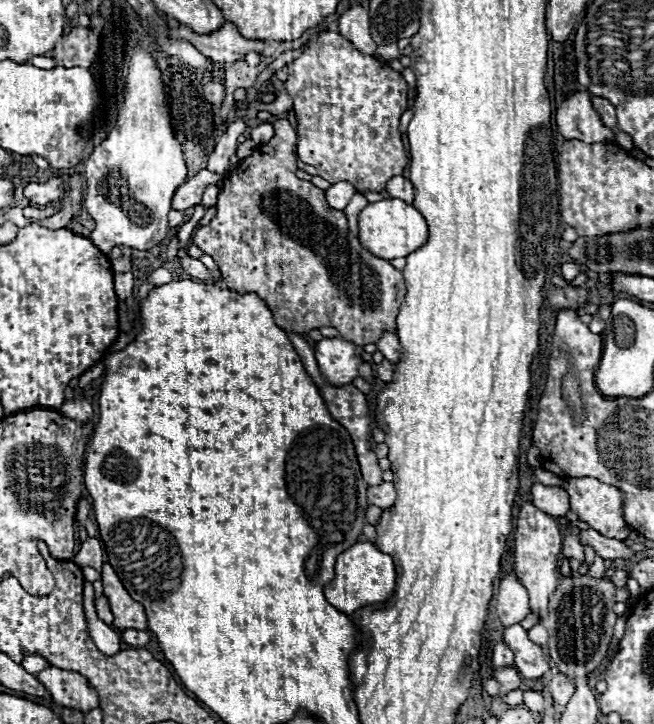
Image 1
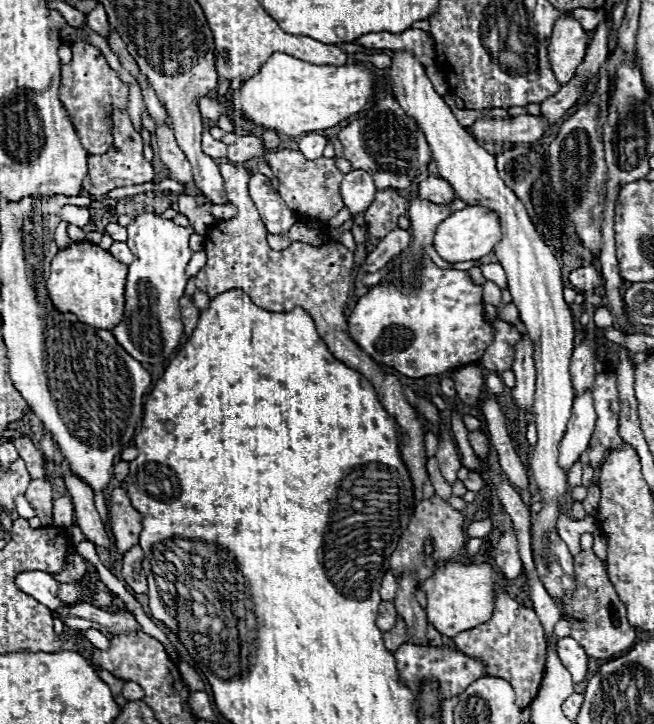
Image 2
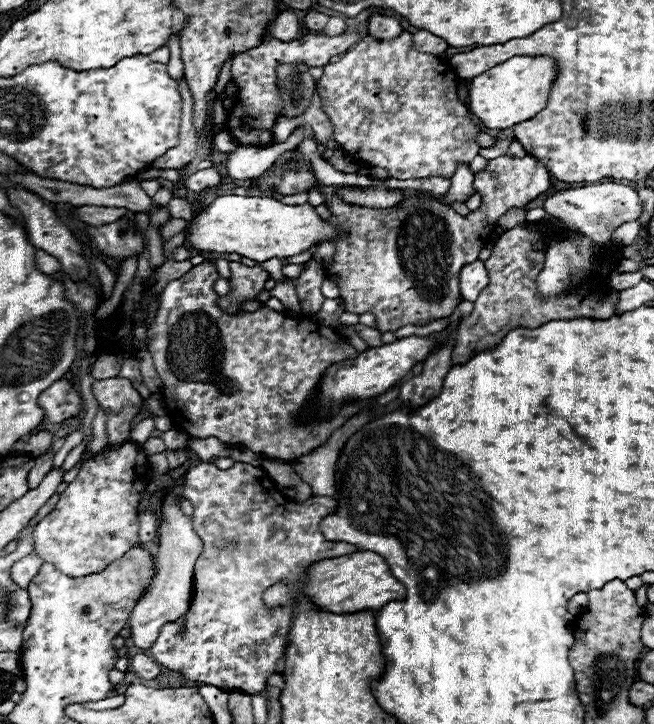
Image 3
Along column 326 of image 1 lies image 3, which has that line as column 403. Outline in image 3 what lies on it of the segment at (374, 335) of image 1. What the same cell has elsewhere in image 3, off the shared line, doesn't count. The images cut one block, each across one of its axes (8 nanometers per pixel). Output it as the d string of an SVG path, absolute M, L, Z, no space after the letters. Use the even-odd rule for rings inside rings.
M528 154L522 156L522 158L500 156L500 158L494 158L494 160L488 162L488 170L478 172L478 174L474 176L474 186L476 186L476 190L478 190L478 194L480 194L480 198L482 198L482 208L474 210L474 212L468 214L466 218L462 218L460 214L456 214L450 206L444 206L444 204L440 204L440 202L428 202L426 198L410 198L408 202L402 202L400 206L394 206L394 208L360 208L360 206L350 206L350 204L340 202L340 200L334 196L336 186L326 186L326 188L322 188L322 194L326 196L326 206L328 206L328 210L336 216L340 230L348 230L348 238L344 238L344 242L336 242L334 258L332 258L332 262L326 266L326 278L330 278L330 280L334 280L334 282L338 284L338 288L340 288L340 298L342 298L342 302L344 302L346 312L352 312L352 314L370 312L370 314L374 314L376 320L378 320L378 330L380 330L380 332L394 332L394 330L398 330L398 328L402 328L402 326L408 326L408 324L412 324L412 326L426 326L426 324L430 324L432 320L448 318L448 316L456 310L456 306L464 300L462 294L460 294L460 270L462 270L468 262L478 260L480 250L490 242L490 234L492 234L494 228L496 228L496 220L498 220L504 212L508 212L510 208L524 208L528 202L532 202L534 198L538 198L540 194L544 194L544 192L550 188L550 172L546 170L546 166L544 166L540 160L536 160L536 158L528 156Z

